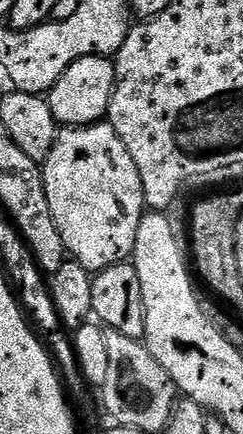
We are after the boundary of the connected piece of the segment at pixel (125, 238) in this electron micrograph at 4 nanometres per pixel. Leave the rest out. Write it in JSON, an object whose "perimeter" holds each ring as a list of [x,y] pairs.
{"perimeter":[[[100,121],[92,123],[90,127],[68,127],[60,130],[47,162],[42,164],[41,170],[43,173],[43,184],[45,185],[45,197],[49,197],[49,213],[53,213],[53,221],[57,225],[57,233],[61,233],[61,241],[65,245],[68,256],[74,262],[81,264],[86,271],[98,273],[107,267],[112,267],[114,263],[128,262],[134,256],[137,229],[141,225],[145,214],[141,173],[137,173],[137,165],[133,165],[133,157],[129,157],[129,149],[125,149],[121,137],[117,137],[117,133],[111,128],[110,122]]]}

